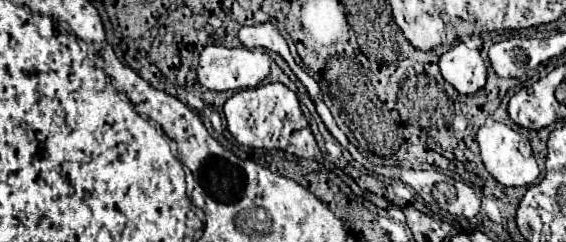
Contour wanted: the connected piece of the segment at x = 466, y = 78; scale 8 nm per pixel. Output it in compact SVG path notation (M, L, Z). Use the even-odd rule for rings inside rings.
M458 43L446 51L440 57L438 65L442 77L462 95L472 95L486 83L484 59L480 57L478 49L470 49L464 43Z

